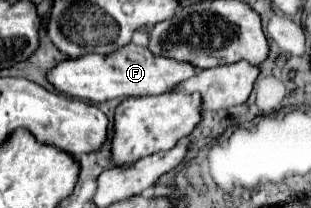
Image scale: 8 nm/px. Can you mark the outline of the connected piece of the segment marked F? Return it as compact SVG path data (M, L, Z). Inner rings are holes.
M130 43L110 55L88 55L78 59L64 59L46 73L46 79L62 95L90 101L90 103L102 103L116 97L162 95L166 91L172 91L176 83L186 81L192 75L196 75L196 67L188 63L178 63L166 57L154 57L146 47L138 47Z

